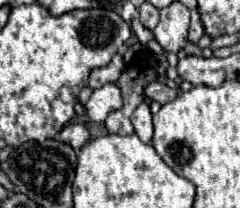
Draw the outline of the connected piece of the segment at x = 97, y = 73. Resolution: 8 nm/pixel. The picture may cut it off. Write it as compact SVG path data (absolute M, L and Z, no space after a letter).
M119 52L119 54L113 56L113 60L111 60L107 66L97 68L97 70L91 72L89 86L91 86L91 88L101 88L101 86L105 86L105 84L117 82L117 78L119 78L119 74L123 72L123 68L125 68L125 60L123 60L123 54Z

